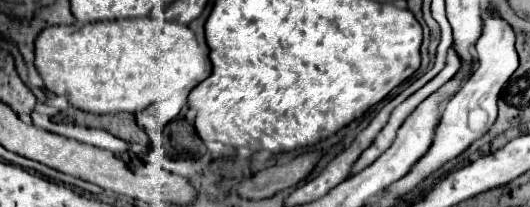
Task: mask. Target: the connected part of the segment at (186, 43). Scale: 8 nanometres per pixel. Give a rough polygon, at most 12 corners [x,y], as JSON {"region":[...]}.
{"region":[[54,25],[36,37],[48,91],[138,113],[202,79],[186,25]]}

